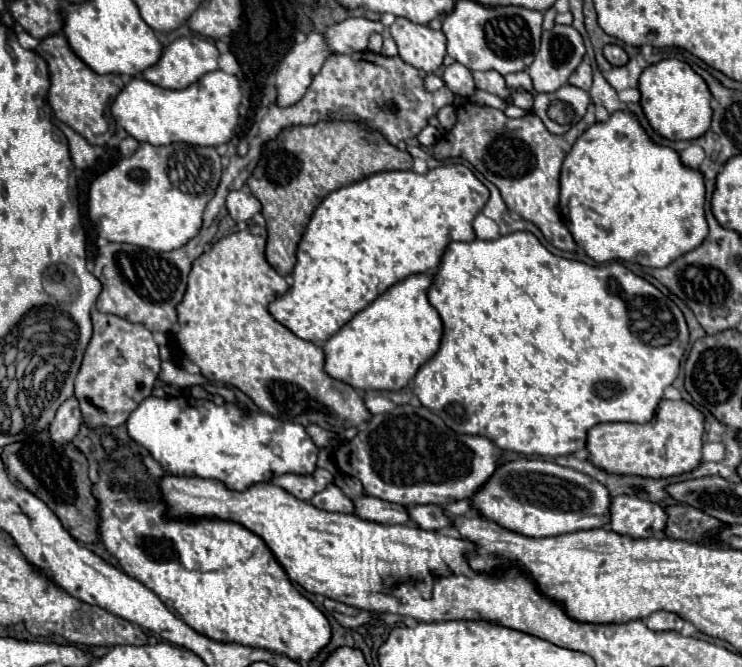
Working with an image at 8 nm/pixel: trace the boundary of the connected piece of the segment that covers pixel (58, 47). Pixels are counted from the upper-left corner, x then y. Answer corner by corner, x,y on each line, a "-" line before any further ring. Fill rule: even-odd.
55,34
43,40
43,44
35,50
39,56
43,56
49,64
49,74
51,74
51,90
49,90
49,104
53,108
53,114
59,122
67,124
75,132
79,132
89,144
93,146
103,146
103,134
109,130
109,120
107,120
107,108
113,100
115,94
123,90
123,80
117,74
95,74
69,46
67,42
67,52
65,52
65,36

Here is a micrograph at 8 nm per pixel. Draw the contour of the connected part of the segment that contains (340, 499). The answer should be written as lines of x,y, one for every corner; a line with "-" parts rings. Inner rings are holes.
327,484
327,488
311,498
311,504
327,510
327,512
355,512
355,504
349,496
343,494
343,490
335,484

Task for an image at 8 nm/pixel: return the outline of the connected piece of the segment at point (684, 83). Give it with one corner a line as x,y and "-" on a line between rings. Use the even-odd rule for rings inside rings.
677,58
661,60
643,70
639,78
641,106
653,130
669,140
695,140
711,126
711,92
707,82
687,64

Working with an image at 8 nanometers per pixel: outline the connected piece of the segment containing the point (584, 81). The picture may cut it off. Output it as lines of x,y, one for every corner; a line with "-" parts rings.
583,60
577,66
577,70
569,78
569,84
571,86
577,86
577,88
583,88
583,90
589,90
591,88
591,66
589,66
587,60

